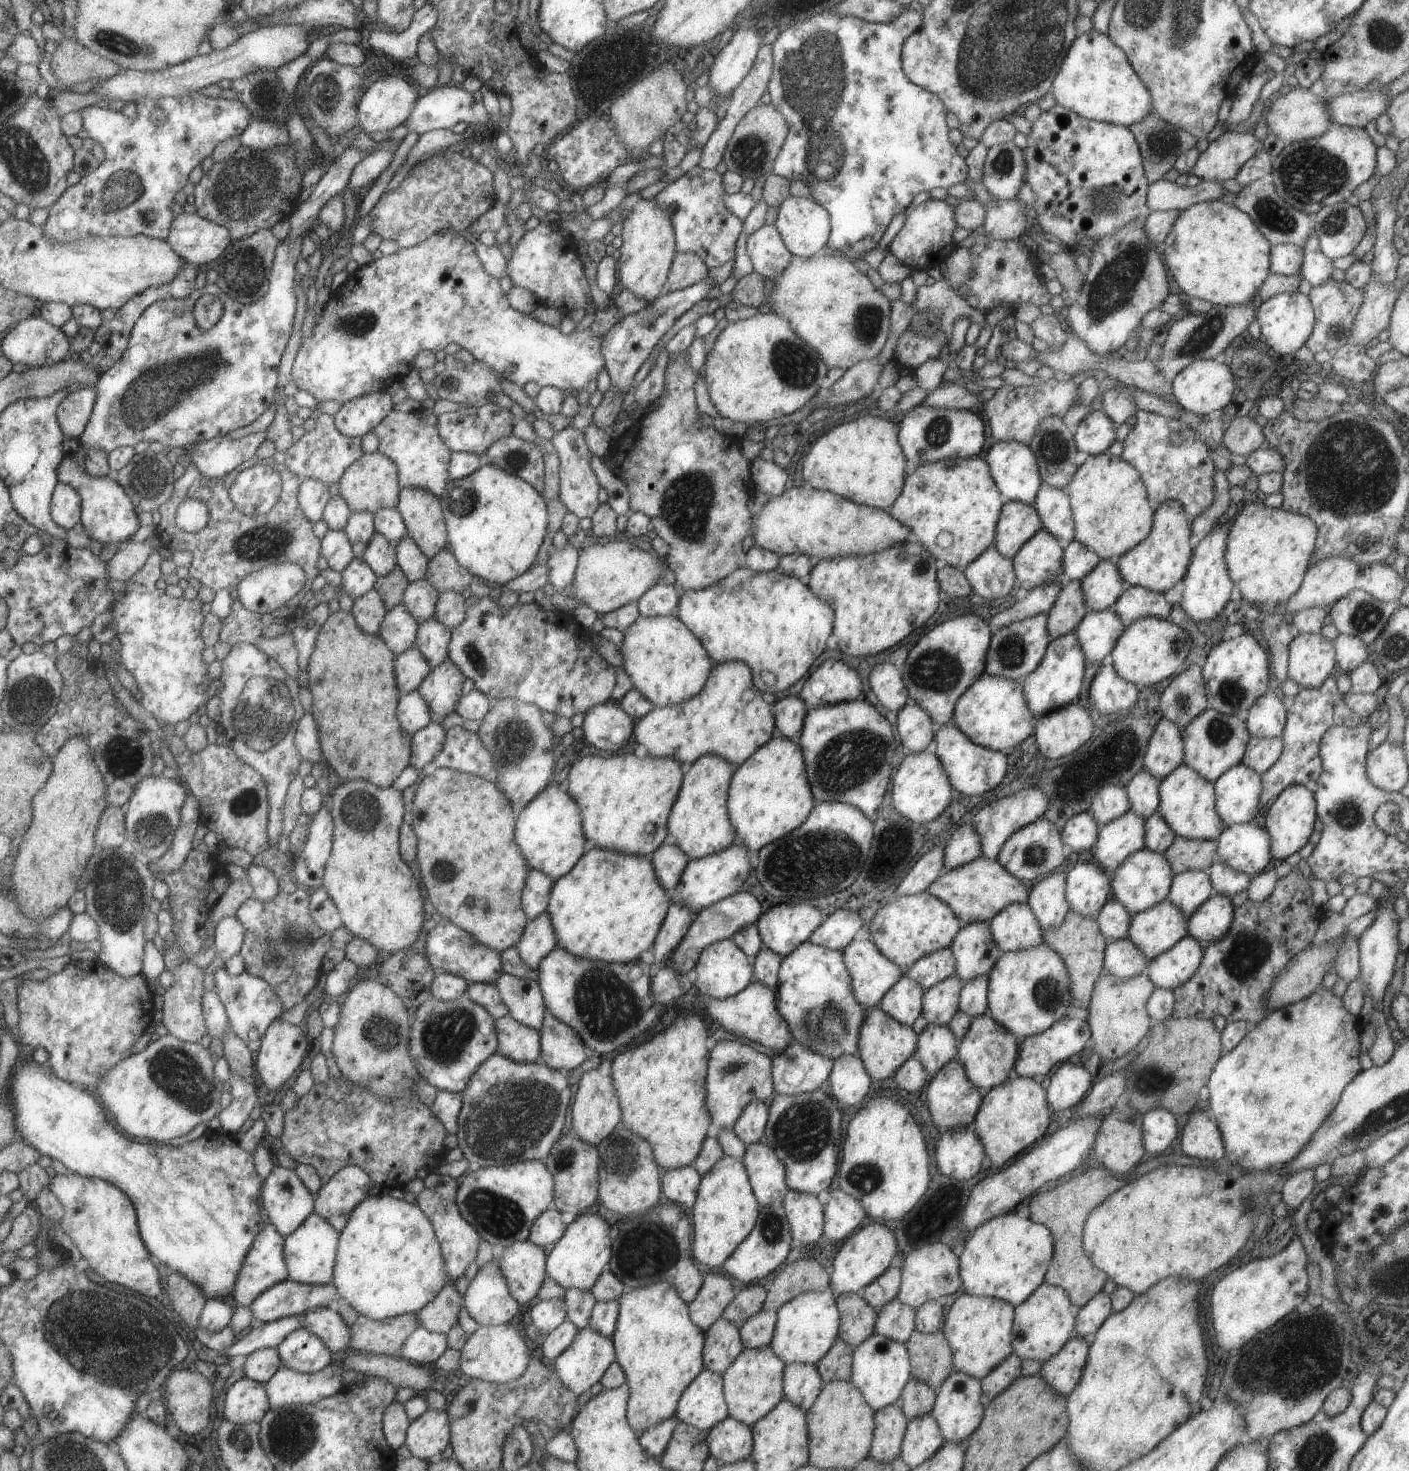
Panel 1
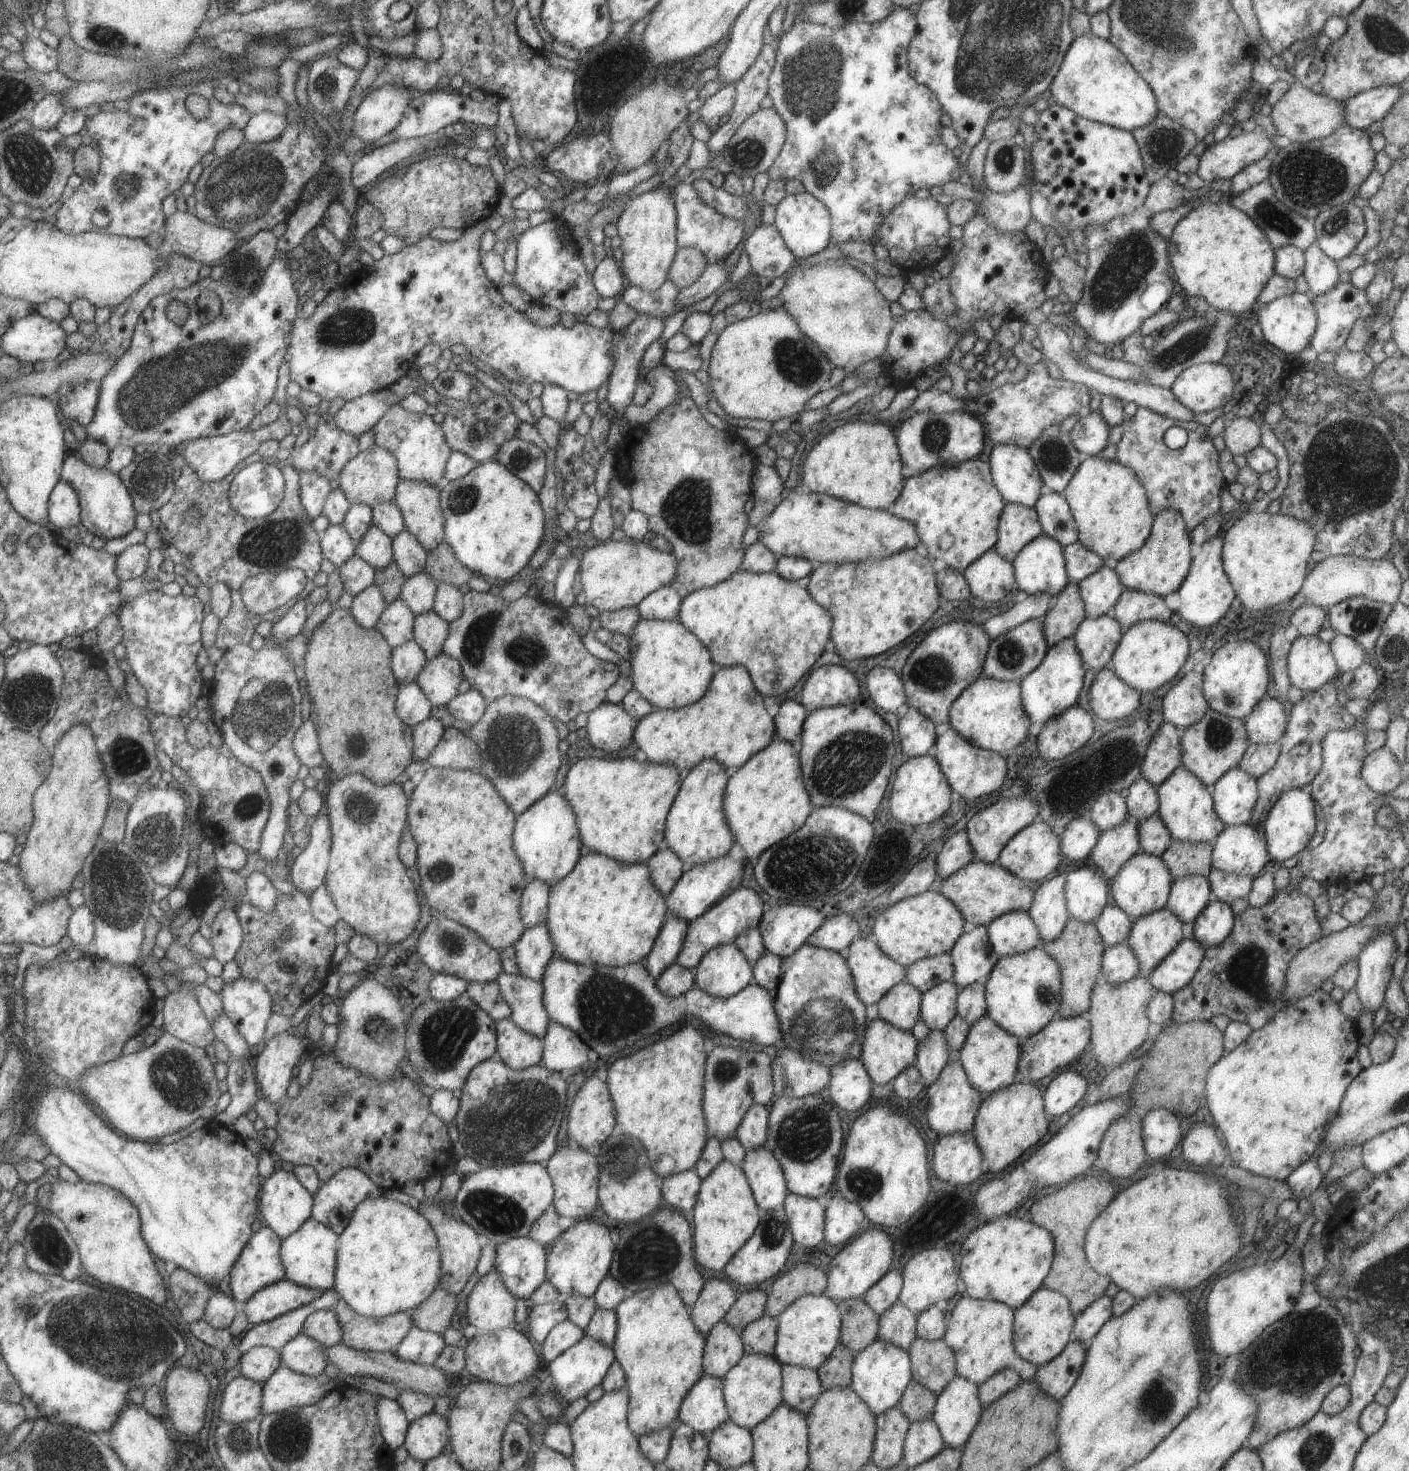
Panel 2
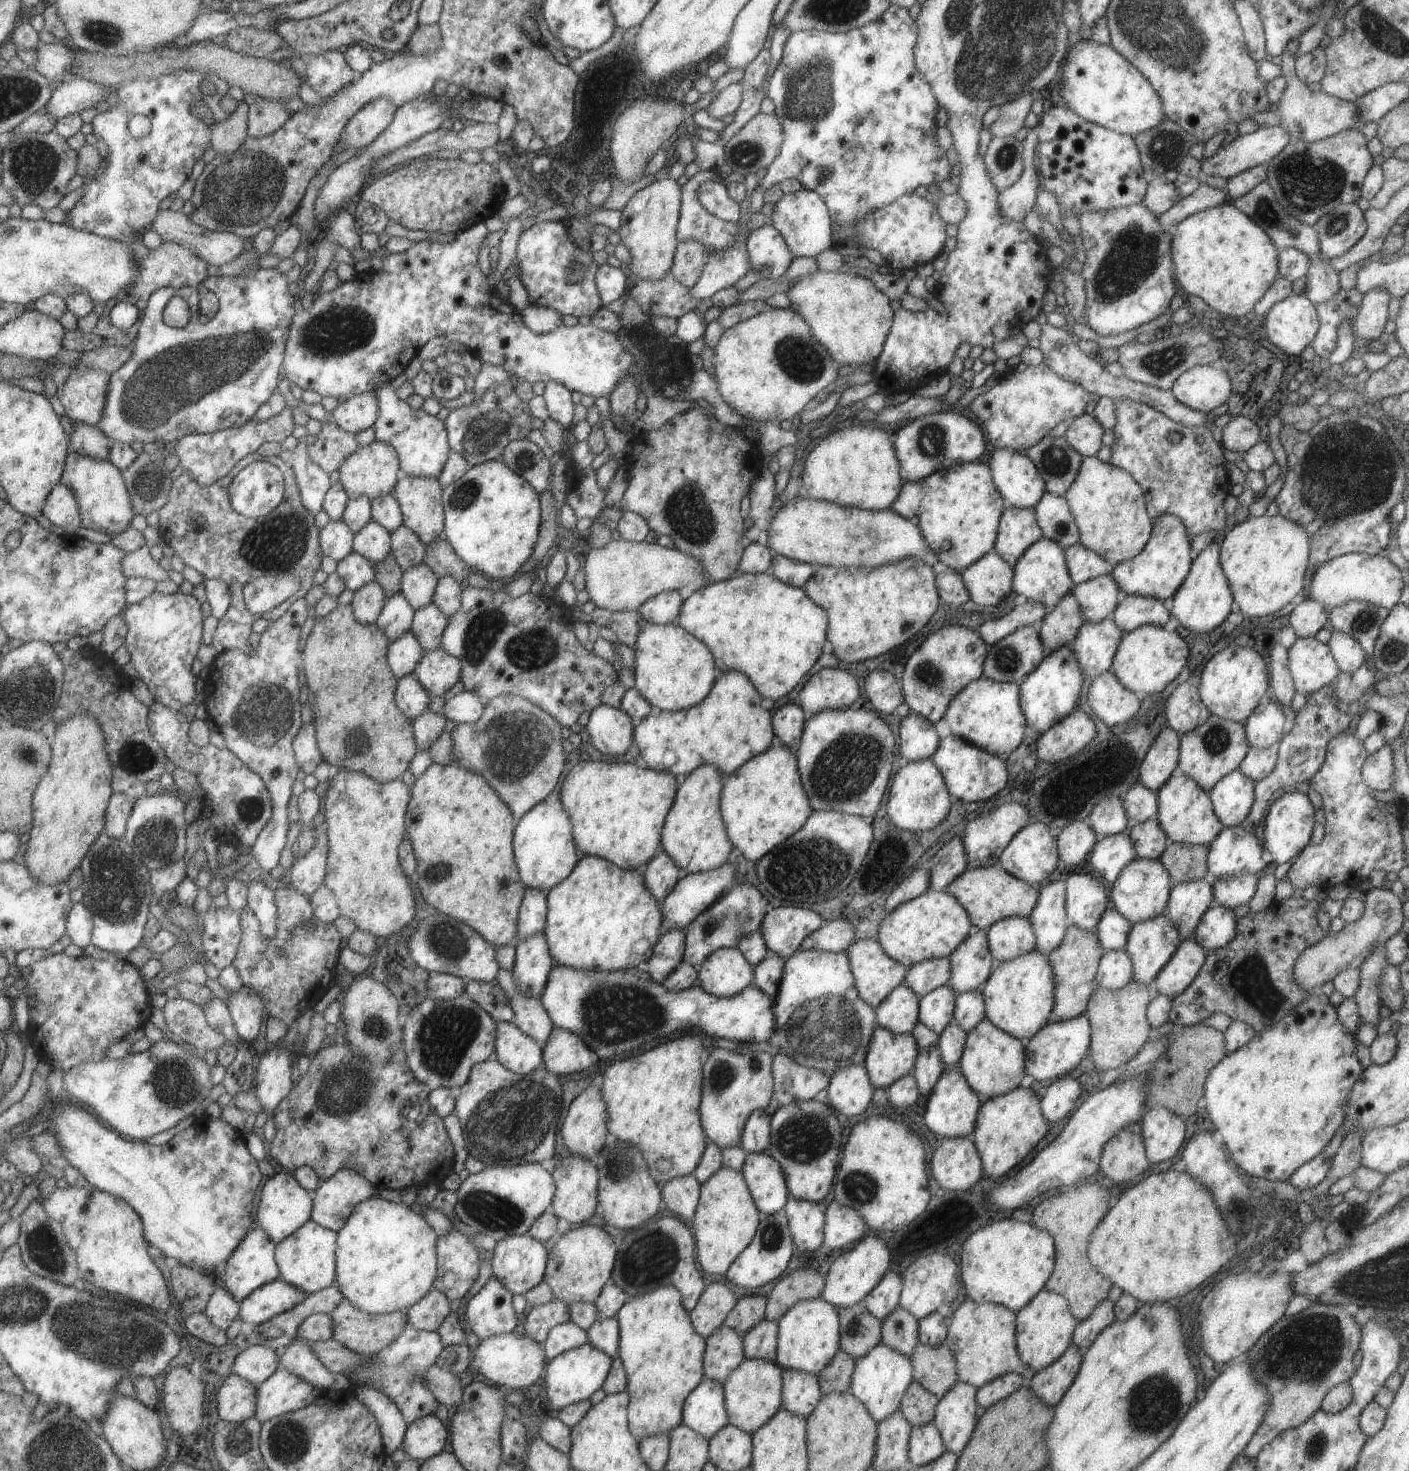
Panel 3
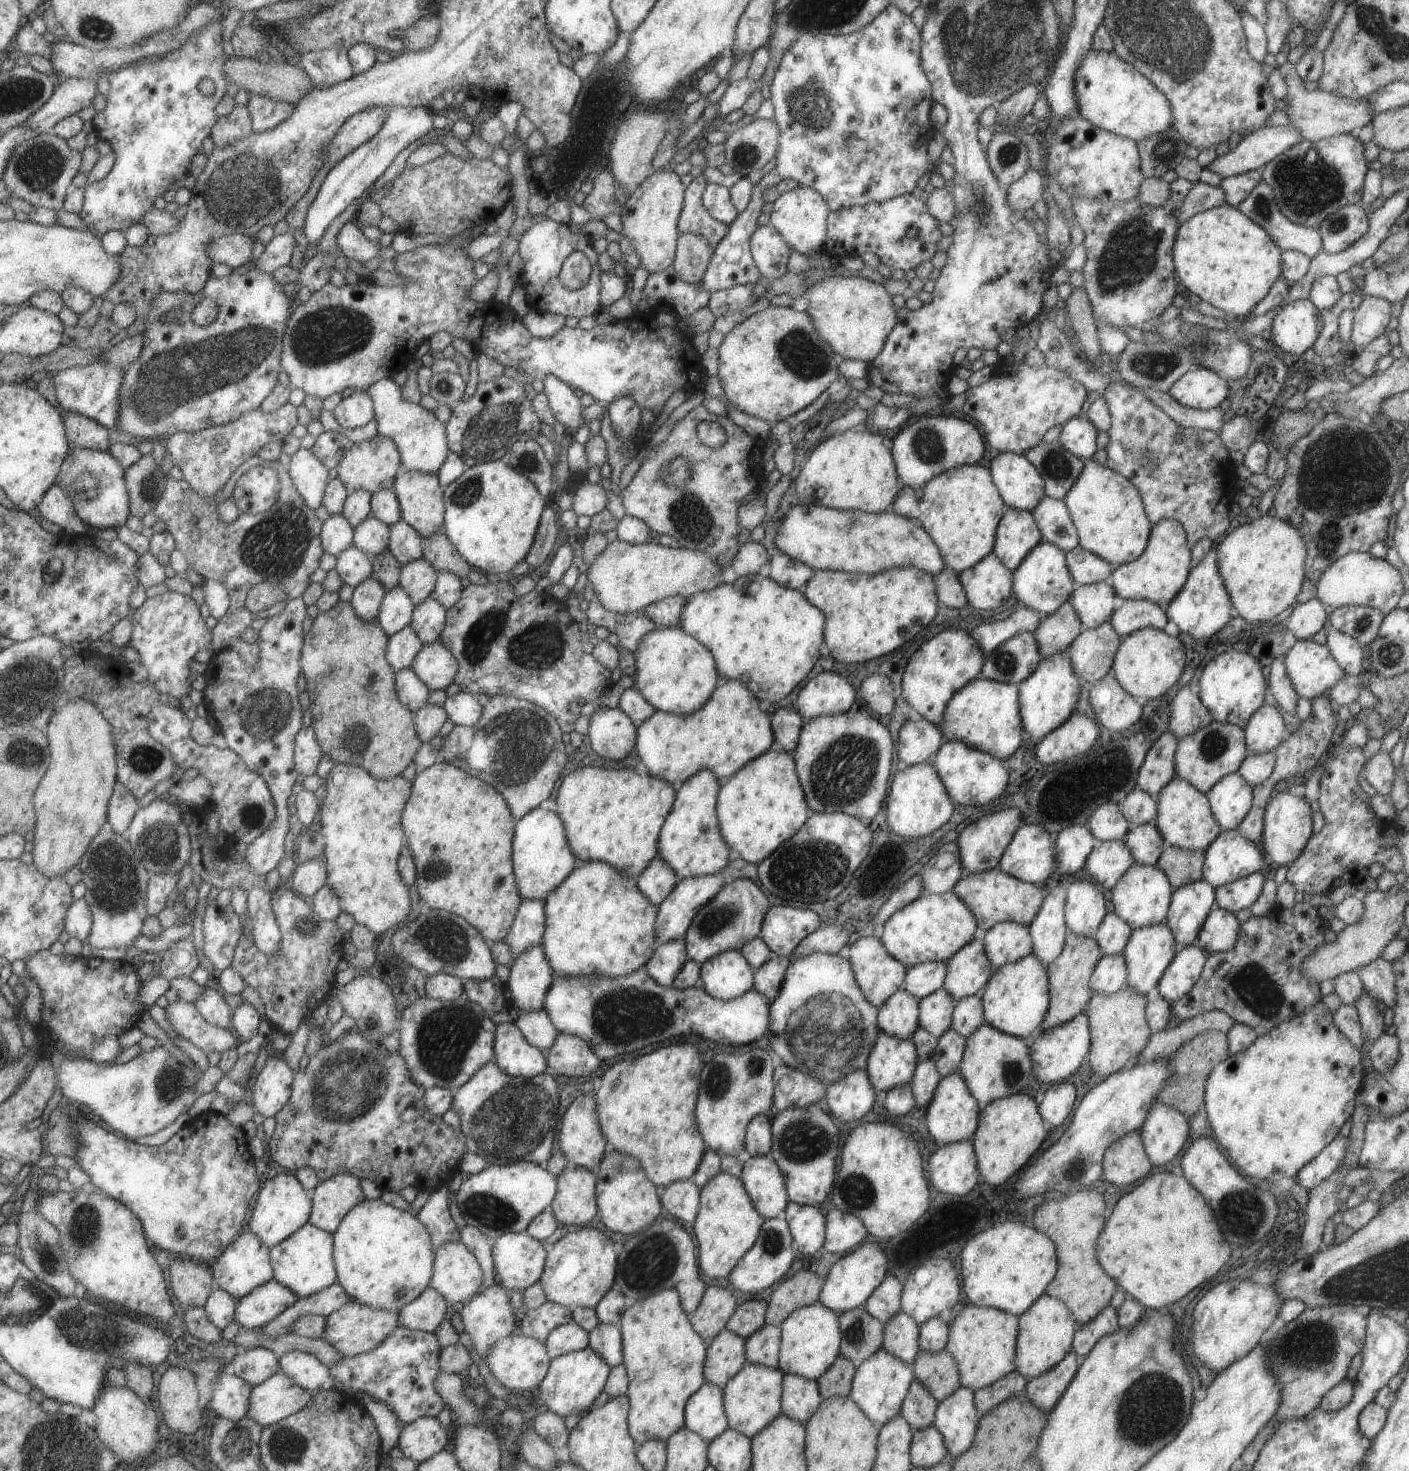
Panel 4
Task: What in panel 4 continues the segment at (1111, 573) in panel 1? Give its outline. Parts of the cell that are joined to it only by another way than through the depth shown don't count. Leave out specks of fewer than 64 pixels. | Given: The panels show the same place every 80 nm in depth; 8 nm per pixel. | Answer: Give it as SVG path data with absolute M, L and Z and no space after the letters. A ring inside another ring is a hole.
M1105 581L1078 585L1071 592L1068 601L1077 613L1083 628L1096 629L1109 620L1113 612L1114 590Z

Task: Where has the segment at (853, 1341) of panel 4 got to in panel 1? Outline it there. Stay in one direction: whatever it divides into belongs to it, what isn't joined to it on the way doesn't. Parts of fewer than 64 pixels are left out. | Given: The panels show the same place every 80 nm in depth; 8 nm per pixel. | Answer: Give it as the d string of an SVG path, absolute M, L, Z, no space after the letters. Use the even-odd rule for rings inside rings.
M861 1292L857 1293L841 1293L834 1297L839 1315L838 1337L848 1344L852 1350L860 1345L865 1338L874 1332L874 1324L876 1321L876 1311L862 1297Z

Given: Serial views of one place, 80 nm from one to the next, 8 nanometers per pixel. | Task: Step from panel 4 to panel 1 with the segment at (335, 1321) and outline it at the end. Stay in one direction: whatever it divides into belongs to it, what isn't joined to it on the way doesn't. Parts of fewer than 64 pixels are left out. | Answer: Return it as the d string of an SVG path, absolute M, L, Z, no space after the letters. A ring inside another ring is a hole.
M340 1298L337 1300L337 1304L336 1313L341 1316L350 1330L349 1344L351 1350L367 1355L397 1357L405 1339L419 1326L416 1313L407 1313L393 1318L375 1320L359 1314L346 1300Z

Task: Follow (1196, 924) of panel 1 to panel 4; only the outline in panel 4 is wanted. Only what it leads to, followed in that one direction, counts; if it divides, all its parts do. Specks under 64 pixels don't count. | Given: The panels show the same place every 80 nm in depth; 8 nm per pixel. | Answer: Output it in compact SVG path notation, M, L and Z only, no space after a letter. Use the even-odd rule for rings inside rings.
M1214 906L1201 923L1197 946L1208 955L1229 950L1237 940L1239 925L1234 913Z

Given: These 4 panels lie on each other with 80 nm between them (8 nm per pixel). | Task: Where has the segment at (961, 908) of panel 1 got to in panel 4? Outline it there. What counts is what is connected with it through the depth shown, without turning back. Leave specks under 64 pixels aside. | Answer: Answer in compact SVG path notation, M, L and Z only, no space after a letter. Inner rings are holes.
M996 867L983 872L964 873L950 891L965 903L977 926L984 931L1000 922L1018 922L1028 926L1045 896L1040 886L1009 876Z

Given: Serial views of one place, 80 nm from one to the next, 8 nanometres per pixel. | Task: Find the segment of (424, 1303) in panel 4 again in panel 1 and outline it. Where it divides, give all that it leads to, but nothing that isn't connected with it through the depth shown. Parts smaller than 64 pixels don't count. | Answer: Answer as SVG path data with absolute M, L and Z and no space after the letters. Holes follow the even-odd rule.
M447 1283L439 1292L430 1300L425 1306L422 1306L416 1311L419 1326L426 1328L428 1331L434 1333L447 1334L447 1331L453 1326L457 1325L457 1314L464 1306L464 1295L459 1295L454 1285Z

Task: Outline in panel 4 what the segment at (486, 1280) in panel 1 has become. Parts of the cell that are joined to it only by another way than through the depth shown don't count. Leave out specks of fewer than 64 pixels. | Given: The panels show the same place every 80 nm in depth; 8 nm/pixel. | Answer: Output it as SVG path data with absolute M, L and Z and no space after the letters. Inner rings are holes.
M495 1282L467 1300L456 1317L461 1332L469 1334L472 1347L481 1358L488 1353L490 1346L494 1345L496 1340L509 1336L517 1328L507 1291Z

